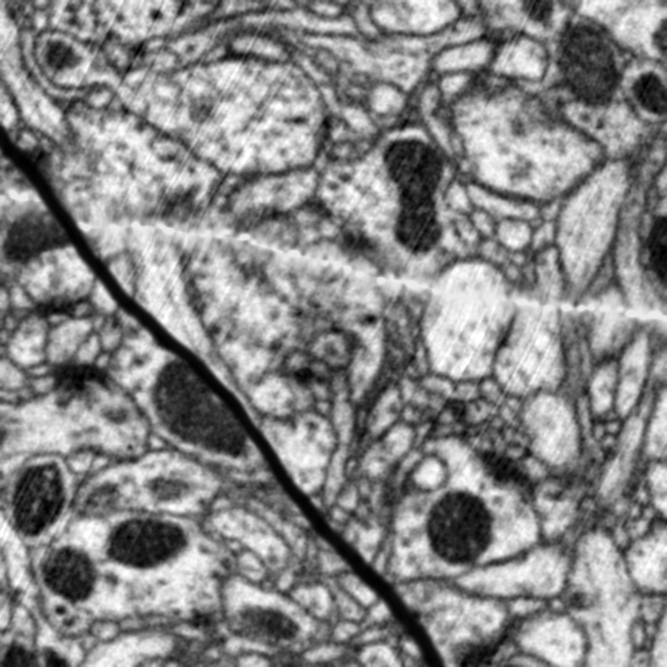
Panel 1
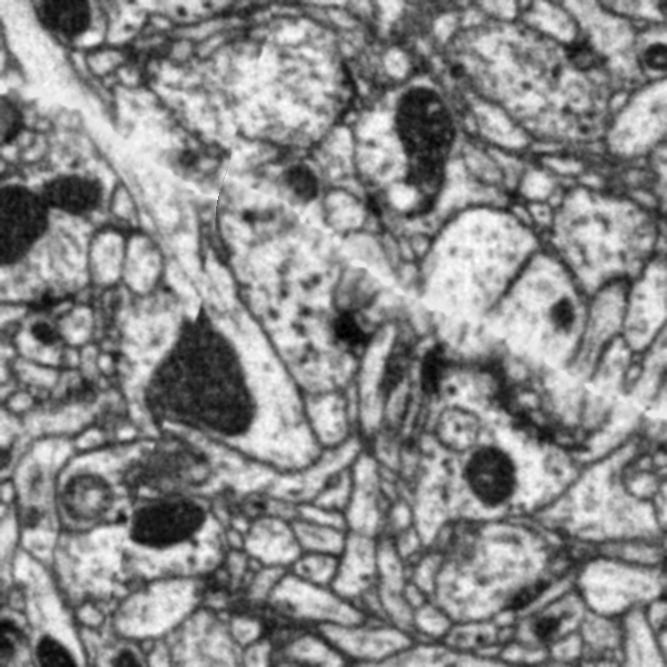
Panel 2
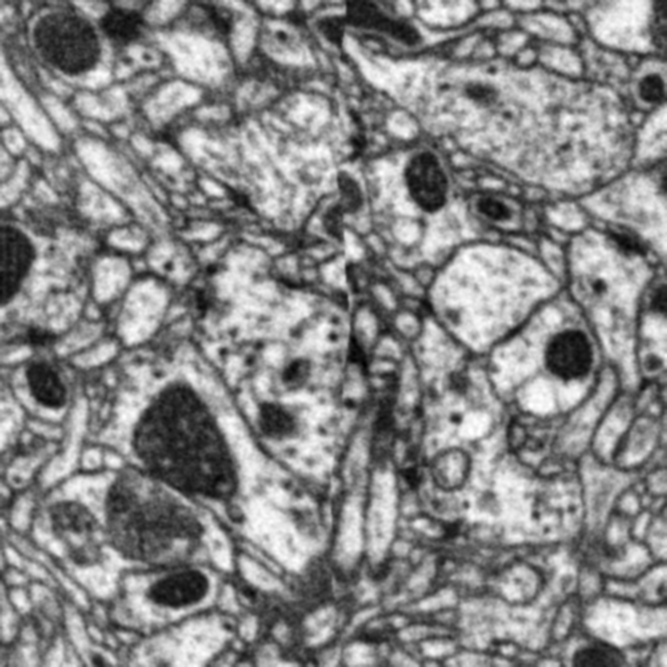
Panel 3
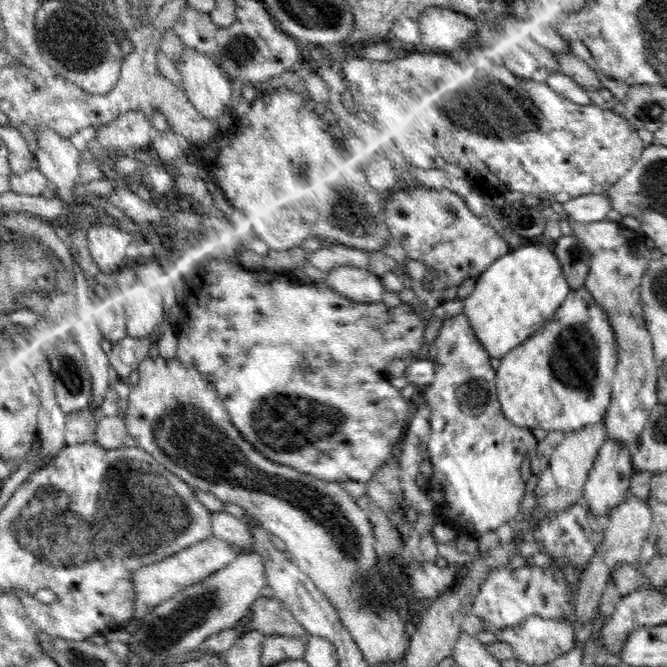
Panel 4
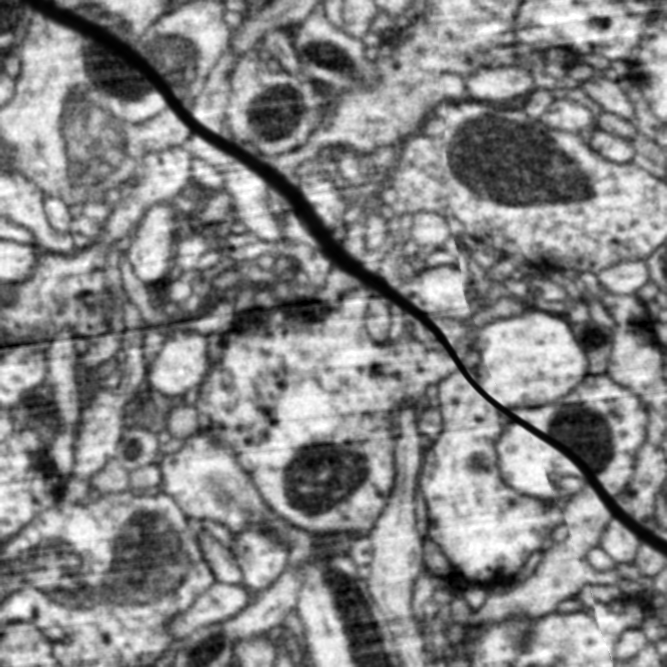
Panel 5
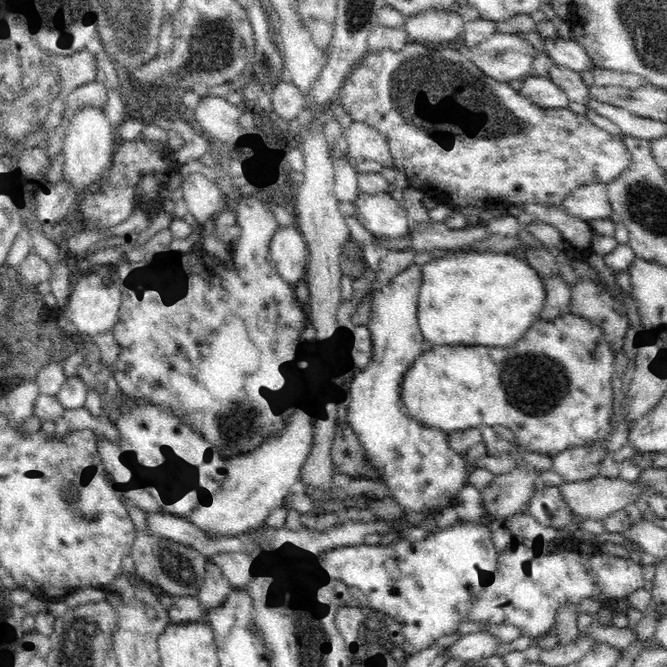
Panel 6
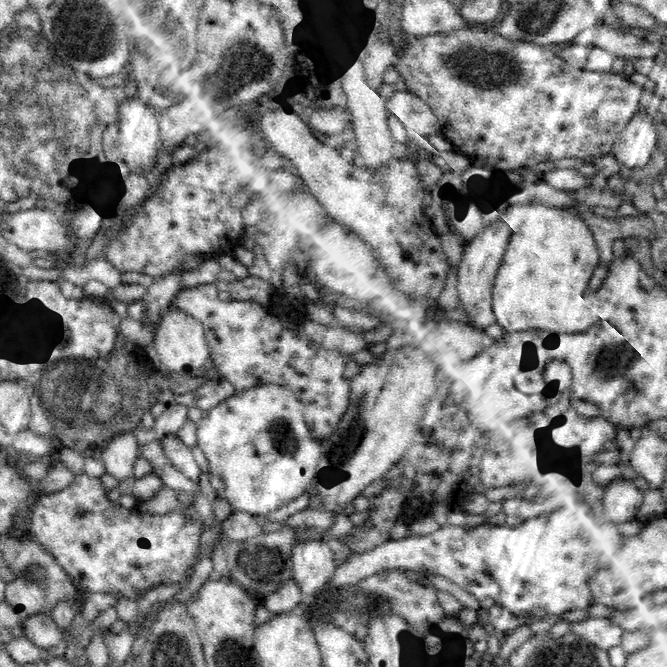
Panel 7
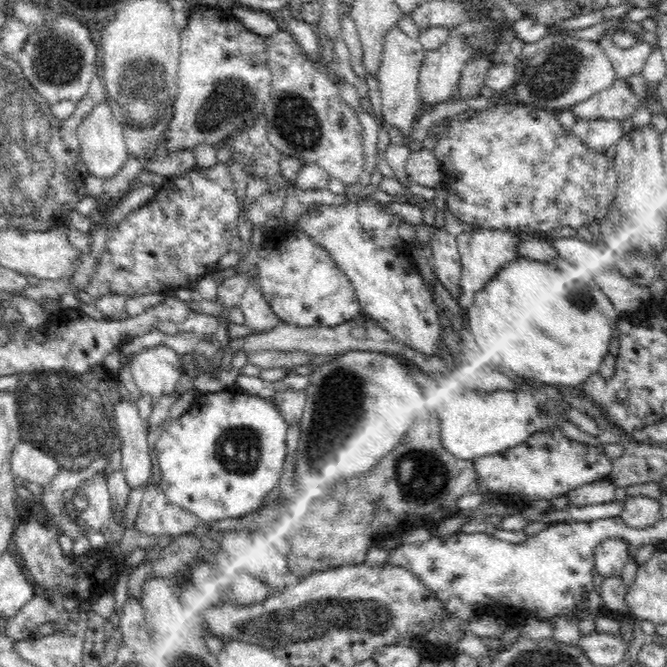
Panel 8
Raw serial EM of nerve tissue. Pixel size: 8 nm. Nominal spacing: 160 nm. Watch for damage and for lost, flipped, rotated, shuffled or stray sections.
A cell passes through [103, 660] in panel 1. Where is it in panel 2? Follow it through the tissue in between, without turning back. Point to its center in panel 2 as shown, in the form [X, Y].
[160, 606]

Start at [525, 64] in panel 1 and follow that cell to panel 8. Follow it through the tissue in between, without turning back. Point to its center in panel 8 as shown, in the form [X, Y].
[598, 135]

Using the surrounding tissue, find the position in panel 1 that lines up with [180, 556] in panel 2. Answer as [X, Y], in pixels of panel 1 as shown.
[184, 580]

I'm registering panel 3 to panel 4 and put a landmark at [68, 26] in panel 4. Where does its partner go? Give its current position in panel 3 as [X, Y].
[58, 29]

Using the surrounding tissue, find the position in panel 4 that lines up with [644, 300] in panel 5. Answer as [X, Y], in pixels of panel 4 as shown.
[627, 219]

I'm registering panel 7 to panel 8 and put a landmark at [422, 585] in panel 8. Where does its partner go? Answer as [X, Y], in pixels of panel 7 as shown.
[461, 578]

